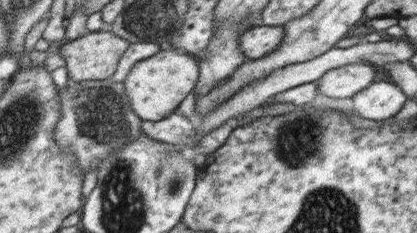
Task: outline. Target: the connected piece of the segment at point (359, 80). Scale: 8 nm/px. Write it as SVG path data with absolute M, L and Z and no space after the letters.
M358 62L327 71L316 81L318 93L325 97L325 102L332 97L352 98L376 79L372 67L370 63Z

